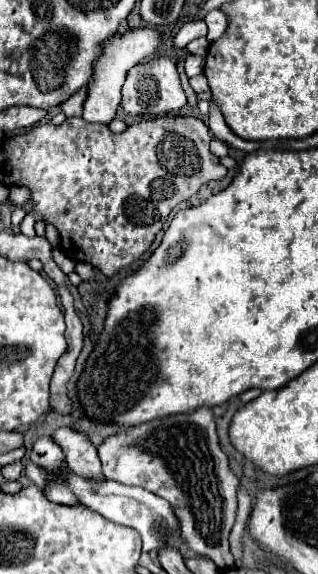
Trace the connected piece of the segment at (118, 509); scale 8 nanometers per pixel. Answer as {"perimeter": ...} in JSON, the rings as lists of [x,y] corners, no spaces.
{"perimeter":[[[71,468],[65,474],[67,484],[71,486],[71,490],[75,490],[75,496],[79,498],[79,504],[87,506],[89,510],[101,514],[103,518],[115,522],[115,524],[123,524],[127,528],[133,528],[141,534],[143,540],[143,550],[151,552],[155,548],[159,548],[159,540],[167,540],[169,536],[173,536],[177,532],[177,520],[175,514],[171,510],[171,504],[157,496],[151,494],[149,490],[143,490],[139,486],[127,486],[115,480],[91,480],[91,478],[83,478],[79,474],[75,474]]]}

